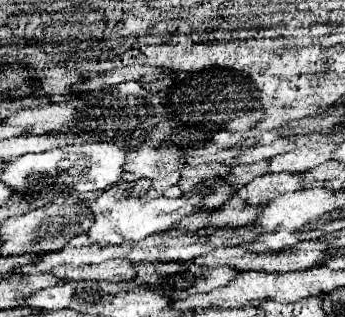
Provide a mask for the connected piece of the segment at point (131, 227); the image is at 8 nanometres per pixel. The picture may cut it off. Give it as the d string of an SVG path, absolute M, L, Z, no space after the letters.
M135 181L131 183L131 189L127 183L117 183L109 189L105 189L95 201L89 203L89 211L93 217L93 225L87 231L87 239L93 245L121 245L131 239L145 239L153 233L163 233L171 229L175 223L185 219L187 215L197 211L199 201L203 199L201 193L191 195L191 197L157 197L157 199L145 199L143 193L147 191L149 183L147 181Z

